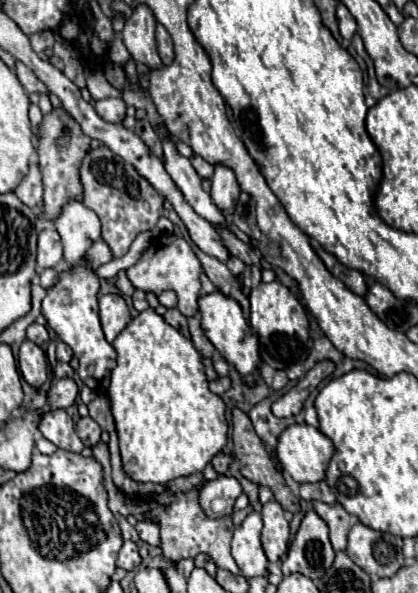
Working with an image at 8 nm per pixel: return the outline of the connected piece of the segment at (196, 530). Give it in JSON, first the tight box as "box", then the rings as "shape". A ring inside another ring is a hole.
{"box":[94,444,242,576],"shape":[[[96,444],[94,448],[94,458],[102,464],[104,470],[104,488],[108,492],[108,508],[114,514],[122,514],[128,516],[132,514],[138,520],[146,520],[152,518],[154,522],[160,524],[160,540],[162,540],[162,552],[170,562],[180,562],[182,558],[194,558],[196,554],[204,552],[208,554],[214,564],[218,568],[224,568],[236,576],[242,576],[238,564],[234,562],[232,554],[230,554],[230,540],[232,540],[232,530],[234,524],[230,520],[230,516],[226,518],[218,518],[218,520],[210,520],[204,510],[198,504],[198,486],[202,482],[200,476],[188,476],[188,478],[176,478],[172,482],[166,484],[166,492],[158,494],[158,496],[146,496],[146,498],[136,498],[130,504],[124,500],[124,494],[118,492],[118,488],[112,482],[110,476],[110,454],[108,454],[108,446],[106,444]]]}

